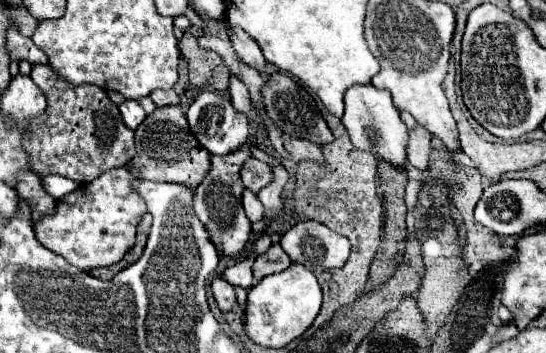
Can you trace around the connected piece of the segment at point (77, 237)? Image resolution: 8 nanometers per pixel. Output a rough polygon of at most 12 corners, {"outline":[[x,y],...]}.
{"outline":[[125,167],[35,223],[81,271],[123,259],[147,213]]}

